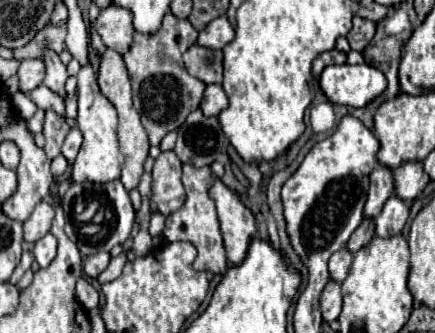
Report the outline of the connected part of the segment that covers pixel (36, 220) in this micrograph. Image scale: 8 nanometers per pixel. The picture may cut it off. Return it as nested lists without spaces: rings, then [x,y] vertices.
[[[40,202],[30,218],[24,222],[24,240],[26,242],[36,242],[42,236],[50,232],[50,224],[54,220],[54,208],[48,202]]]

